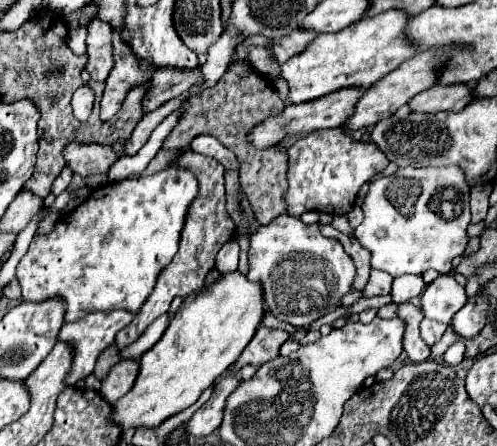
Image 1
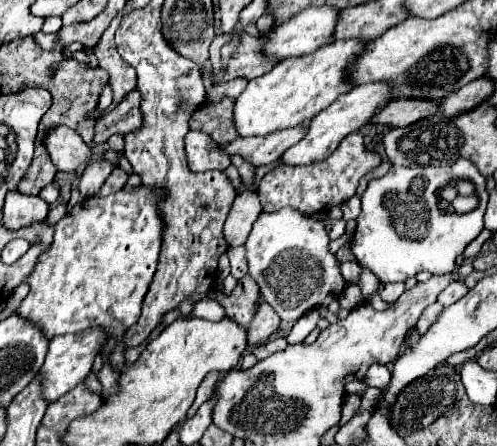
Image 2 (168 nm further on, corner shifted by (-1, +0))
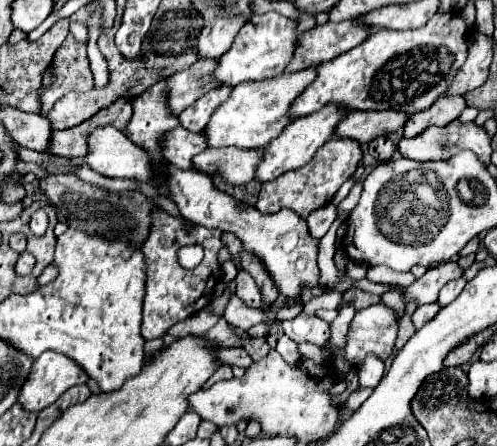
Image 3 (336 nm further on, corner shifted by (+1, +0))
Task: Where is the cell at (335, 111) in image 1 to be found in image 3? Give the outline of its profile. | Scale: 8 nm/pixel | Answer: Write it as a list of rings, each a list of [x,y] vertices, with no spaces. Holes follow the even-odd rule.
[[[219,147],[205,149],[195,157],[195,167],[203,173],[221,171],[223,179],[231,185],[243,185],[255,179],[257,165],[263,159],[263,151],[255,149],[235,149],[235,147]]]

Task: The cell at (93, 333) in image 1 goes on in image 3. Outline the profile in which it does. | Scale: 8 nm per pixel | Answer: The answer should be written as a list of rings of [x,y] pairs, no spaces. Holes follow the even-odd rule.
[[[47,351],[35,359],[17,401],[23,405],[23,409],[37,413],[55,403],[69,387],[79,383],[87,383],[87,373],[83,367],[79,367],[67,355]]]

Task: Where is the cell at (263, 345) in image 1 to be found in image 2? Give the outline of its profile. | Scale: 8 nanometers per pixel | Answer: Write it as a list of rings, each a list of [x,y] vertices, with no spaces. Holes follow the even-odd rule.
[[[259,299],[257,303],[257,313],[253,317],[253,321],[249,323],[249,345],[259,345],[265,343],[269,339],[269,335],[279,331],[279,317],[277,313],[273,313],[273,309],[269,309],[269,305],[265,305],[265,301]]]

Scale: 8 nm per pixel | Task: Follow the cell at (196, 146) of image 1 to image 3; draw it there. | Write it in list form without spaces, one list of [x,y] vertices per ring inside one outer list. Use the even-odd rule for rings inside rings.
[[[183,127],[167,133],[167,141],[163,143],[167,161],[171,161],[179,169],[193,169],[193,157],[205,149],[207,149],[205,135],[187,131]]]

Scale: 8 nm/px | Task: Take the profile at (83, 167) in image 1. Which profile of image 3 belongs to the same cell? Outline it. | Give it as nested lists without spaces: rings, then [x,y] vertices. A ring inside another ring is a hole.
[[[1,107],[1,119],[5,129],[21,147],[35,149],[35,151],[45,151],[49,147],[51,133],[53,133],[49,119],[13,107]]]

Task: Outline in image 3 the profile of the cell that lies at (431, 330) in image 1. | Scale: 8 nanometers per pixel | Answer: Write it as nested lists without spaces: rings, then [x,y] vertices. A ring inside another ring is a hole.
[[[439,303],[419,305],[419,307],[415,309],[415,313],[413,313],[413,325],[415,325],[417,329],[421,329],[427,321],[431,321],[431,319],[439,313],[439,309],[441,309],[441,305],[439,305]]]

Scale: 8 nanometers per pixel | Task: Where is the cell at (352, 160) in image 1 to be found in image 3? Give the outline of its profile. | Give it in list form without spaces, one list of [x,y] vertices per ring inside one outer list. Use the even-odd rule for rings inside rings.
[[[331,137],[315,153],[315,157],[313,157],[311,163],[307,163],[305,167],[301,167],[297,171],[287,171],[281,177],[263,183],[255,207],[261,213],[277,213],[283,207],[289,207],[295,213],[299,213],[301,217],[309,217],[311,211],[315,211],[315,209],[325,207],[327,203],[331,203],[331,199],[339,191],[339,187],[355,173],[361,157],[363,157],[361,155],[361,147],[359,147],[359,143],[355,139]]]

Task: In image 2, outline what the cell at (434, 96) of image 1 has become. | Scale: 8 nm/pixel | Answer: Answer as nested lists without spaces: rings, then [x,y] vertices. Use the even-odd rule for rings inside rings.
[[[401,99],[401,101],[393,101],[387,103],[381,111],[377,111],[371,117],[371,125],[387,125],[391,129],[395,127],[407,127],[413,125],[419,119],[425,119],[429,115],[435,115],[439,109],[437,101],[425,101],[425,99]]]

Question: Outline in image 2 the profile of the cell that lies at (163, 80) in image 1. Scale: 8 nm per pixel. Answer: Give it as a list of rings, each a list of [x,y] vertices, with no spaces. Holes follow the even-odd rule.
[[[137,89],[131,91],[111,113],[105,113],[95,123],[95,137],[93,143],[105,143],[111,135],[125,135],[141,125],[139,113],[139,93]]]

